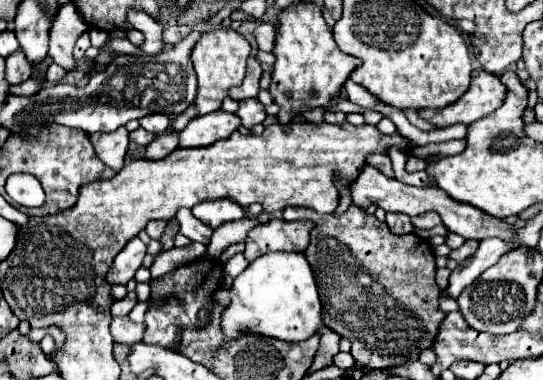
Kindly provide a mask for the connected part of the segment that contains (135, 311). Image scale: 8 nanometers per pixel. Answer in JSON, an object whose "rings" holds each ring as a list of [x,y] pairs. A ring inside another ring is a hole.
{"rings":[[[149,300],[138,303],[128,314],[129,319],[131,319],[131,321],[133,321],[135,323],[143,323],[144,315],[151,305],[152,304]]]}

